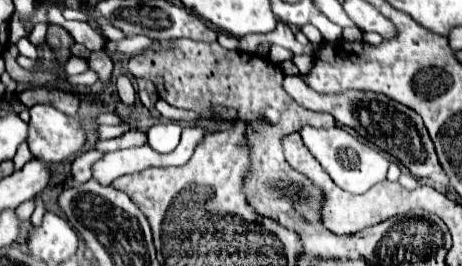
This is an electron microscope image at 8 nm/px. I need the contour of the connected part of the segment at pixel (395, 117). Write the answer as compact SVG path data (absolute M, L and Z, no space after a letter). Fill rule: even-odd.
M286 75L284 77L284 91L298 101L302 107L310 111L322 111L330 113L340 125L354 129L360 137L376 145L378 149L390 153L396 157L402 165L410 169L414 177L428 177L436 171L440 171L440 163L434 151L434 145L428 137L428 131L420 119L418 113L412 109L406 109L402 103L388 99L382 93L372 93L372 91L344 91L338 95L322 95L316 93L312 87L308 87L298 75Z

